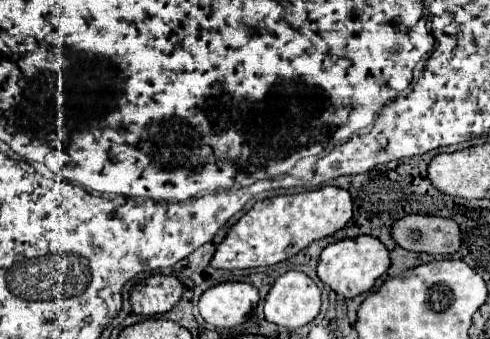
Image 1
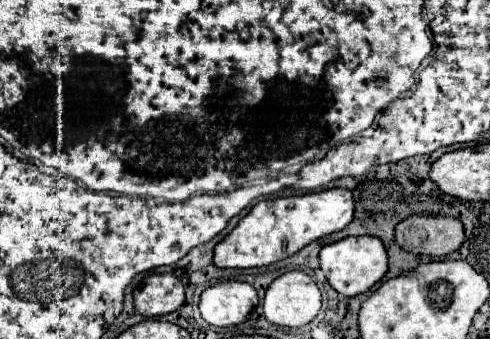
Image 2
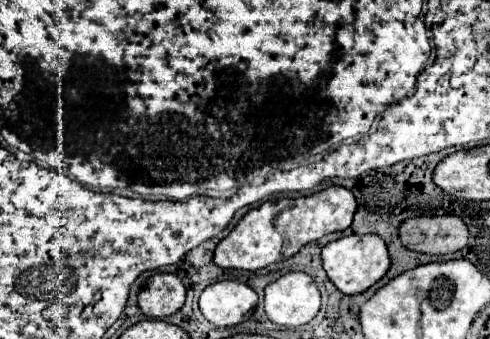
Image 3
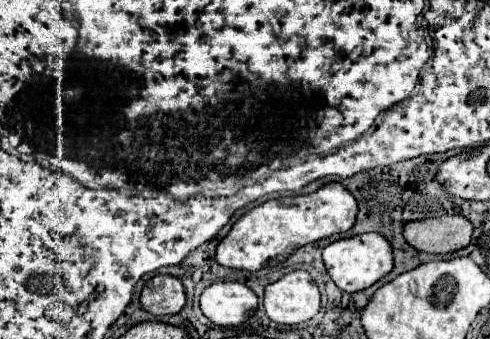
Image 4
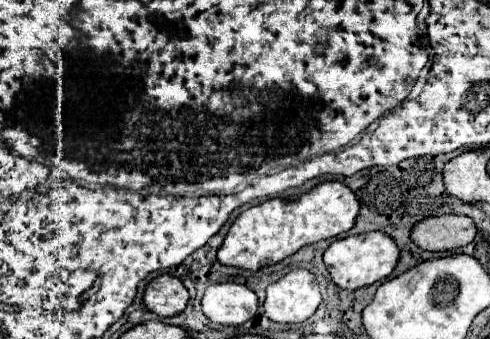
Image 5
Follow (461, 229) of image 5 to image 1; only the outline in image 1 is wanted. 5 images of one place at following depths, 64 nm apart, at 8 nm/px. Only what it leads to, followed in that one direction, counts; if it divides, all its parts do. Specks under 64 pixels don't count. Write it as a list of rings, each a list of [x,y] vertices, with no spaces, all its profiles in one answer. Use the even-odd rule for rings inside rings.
[[[404,216],[392,226],[392,238],[404,250],[432,256],[454,254],[462,244],[458,224],[440,216]]]

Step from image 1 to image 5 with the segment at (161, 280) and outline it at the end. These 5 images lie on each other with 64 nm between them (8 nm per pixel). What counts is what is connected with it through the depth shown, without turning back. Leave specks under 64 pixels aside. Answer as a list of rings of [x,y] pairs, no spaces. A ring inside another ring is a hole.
[[[162,274],[154,278],[144,292],[146,308],[158,316],[182,314],[188,304],[188,298],[190,294],[184,288],[184,284],[170,274]]]

